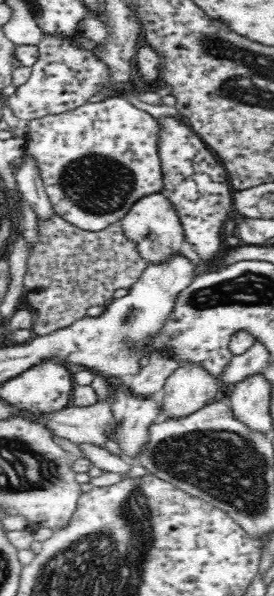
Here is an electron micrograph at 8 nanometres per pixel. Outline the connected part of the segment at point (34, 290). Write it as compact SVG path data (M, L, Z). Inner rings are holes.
M55 213L51 221L40 223L37 219L37 224L39 224L37 248L33 257L27 261L22 277L24 287L29 289L27 303L37 314L30 330L34 337L49 335L53 331L71 327L76 321L87 317L87 309L91 309L94 305L107 305L114 299L113 295L117 289L129 290L133 287L148 266L137 250L137 244L123 231L121 222L115 222L103 231L83 231L76 229Z

